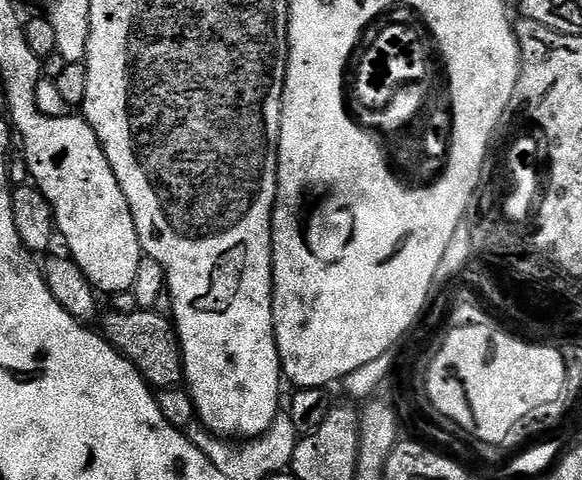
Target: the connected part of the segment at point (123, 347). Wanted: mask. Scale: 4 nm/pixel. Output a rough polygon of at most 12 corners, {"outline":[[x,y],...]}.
{"outline":[[151,309],[104,314],[103,338],[148,387],[184,382],[174,322]]}

